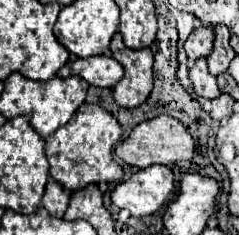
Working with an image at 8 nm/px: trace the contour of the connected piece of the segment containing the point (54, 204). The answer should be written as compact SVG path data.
M48 181L46 185L46 191L44 191L44 197L42 197L42 207L54 215L54 217L64 217L66 209L68 209L68 201L70 201L70 195L56 183L56 181Z

